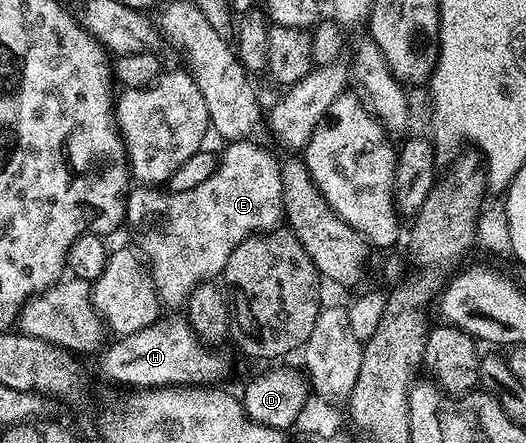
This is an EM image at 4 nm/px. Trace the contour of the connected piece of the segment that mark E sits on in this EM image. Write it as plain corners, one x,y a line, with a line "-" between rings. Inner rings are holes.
235,140
228,146
231,147
221,154
221,161
216,165
213,176
205,180
205,184
197,184
197,188
189,188
185,192
139,184
126,197
126,221
139,222
143,229
141,254
151,275
151,282
155,285
155,292
164,307
182,307
193,288
222,275
225,260
229,260
229,252
233,252
237,244
253,234
276,229
284,221
281,184
283,168
280,159
275,159
265,147
258,146
255,140

